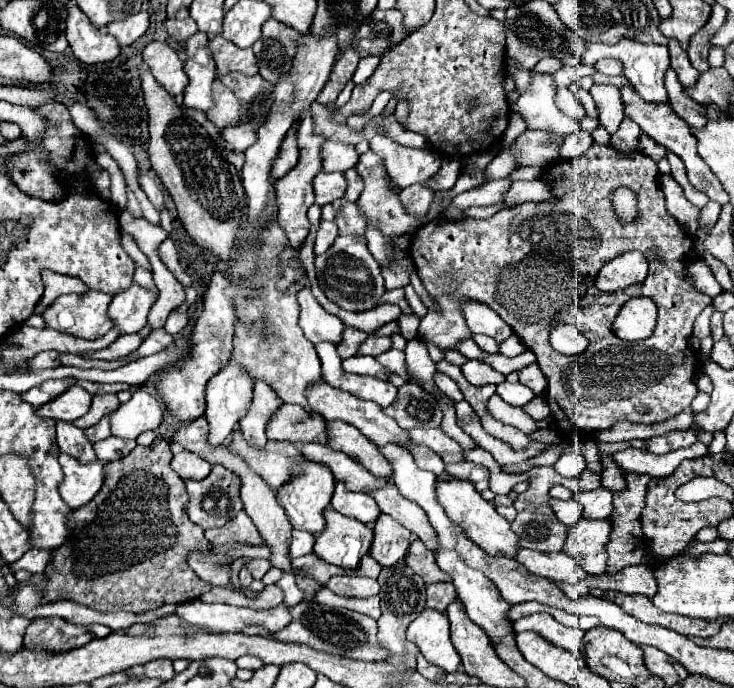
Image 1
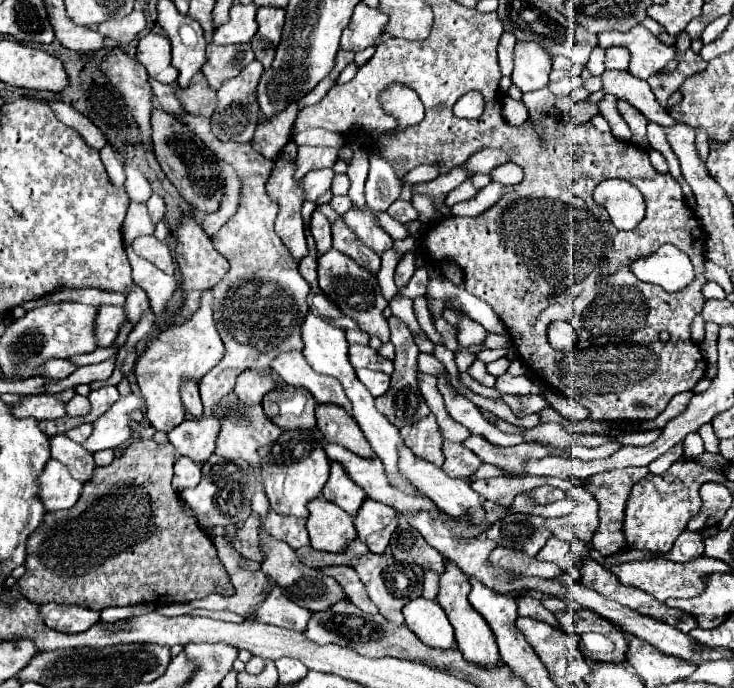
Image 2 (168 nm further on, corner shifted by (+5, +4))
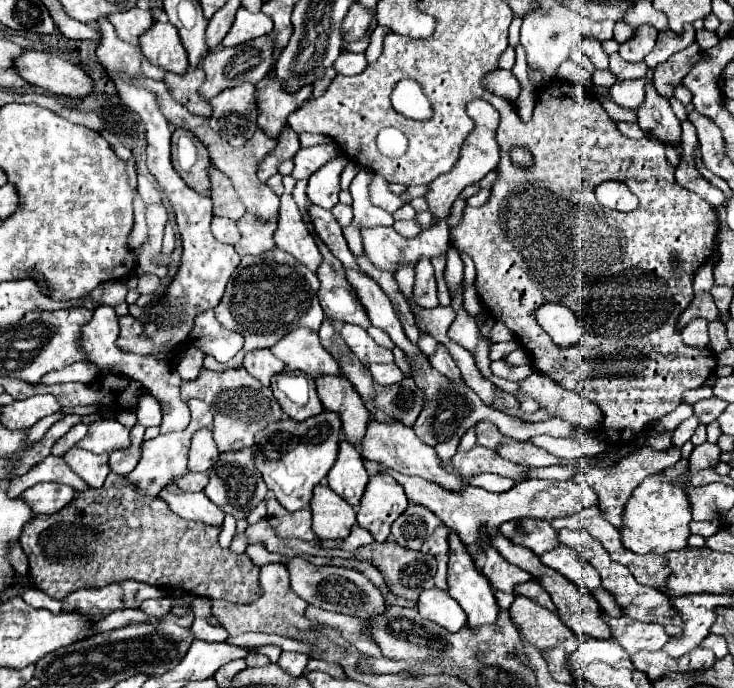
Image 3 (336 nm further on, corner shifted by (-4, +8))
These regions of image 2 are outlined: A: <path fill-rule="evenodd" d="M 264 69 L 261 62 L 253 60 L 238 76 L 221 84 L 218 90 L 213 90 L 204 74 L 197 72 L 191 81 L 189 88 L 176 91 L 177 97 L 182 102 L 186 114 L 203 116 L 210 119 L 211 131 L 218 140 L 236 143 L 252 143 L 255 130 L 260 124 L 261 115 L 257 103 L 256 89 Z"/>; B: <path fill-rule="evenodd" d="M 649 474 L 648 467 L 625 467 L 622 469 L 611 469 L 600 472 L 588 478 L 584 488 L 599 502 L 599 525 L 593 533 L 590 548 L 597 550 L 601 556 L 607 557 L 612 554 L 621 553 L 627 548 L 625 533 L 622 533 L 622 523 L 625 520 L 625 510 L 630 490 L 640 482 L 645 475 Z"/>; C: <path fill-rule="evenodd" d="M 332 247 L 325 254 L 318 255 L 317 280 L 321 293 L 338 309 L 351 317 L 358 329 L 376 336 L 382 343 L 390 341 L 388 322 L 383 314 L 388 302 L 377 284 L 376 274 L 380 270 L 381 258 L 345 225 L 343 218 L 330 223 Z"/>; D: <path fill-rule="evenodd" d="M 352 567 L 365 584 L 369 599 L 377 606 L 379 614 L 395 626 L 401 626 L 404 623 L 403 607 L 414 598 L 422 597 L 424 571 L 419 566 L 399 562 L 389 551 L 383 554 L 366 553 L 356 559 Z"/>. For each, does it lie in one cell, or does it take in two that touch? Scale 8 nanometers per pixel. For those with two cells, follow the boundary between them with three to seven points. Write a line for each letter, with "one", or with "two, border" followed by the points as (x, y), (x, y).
A: two, border (216, 91), (217, 104), (210, 119)
B: one
C: two, border (332, 247), (348, 255), (375, 275)
D: one

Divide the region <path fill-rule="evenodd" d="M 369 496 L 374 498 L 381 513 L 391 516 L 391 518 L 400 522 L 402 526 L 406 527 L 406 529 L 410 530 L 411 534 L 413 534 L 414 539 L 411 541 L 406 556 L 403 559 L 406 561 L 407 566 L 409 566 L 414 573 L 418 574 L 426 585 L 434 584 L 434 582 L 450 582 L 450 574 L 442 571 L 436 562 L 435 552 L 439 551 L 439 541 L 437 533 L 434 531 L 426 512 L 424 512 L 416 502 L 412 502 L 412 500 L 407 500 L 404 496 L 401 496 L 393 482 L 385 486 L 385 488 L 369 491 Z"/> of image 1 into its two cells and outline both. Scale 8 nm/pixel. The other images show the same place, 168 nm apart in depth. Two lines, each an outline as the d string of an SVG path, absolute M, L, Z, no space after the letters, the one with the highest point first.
M393 482L385 486L385 488L369 491L369 496L374 498L381 513L400 522L402 526L410 530L414 538L422 541L423 545L432 552L439 551L438 536L428 519L428 515L416 502L401 496Z
M414 538L407 550L406 556L403 559L407 566L414 573L418 574L426 585L434 584L434 582L450 582L450 574L442 571L439 568L435 552L423 545L422 541Z

